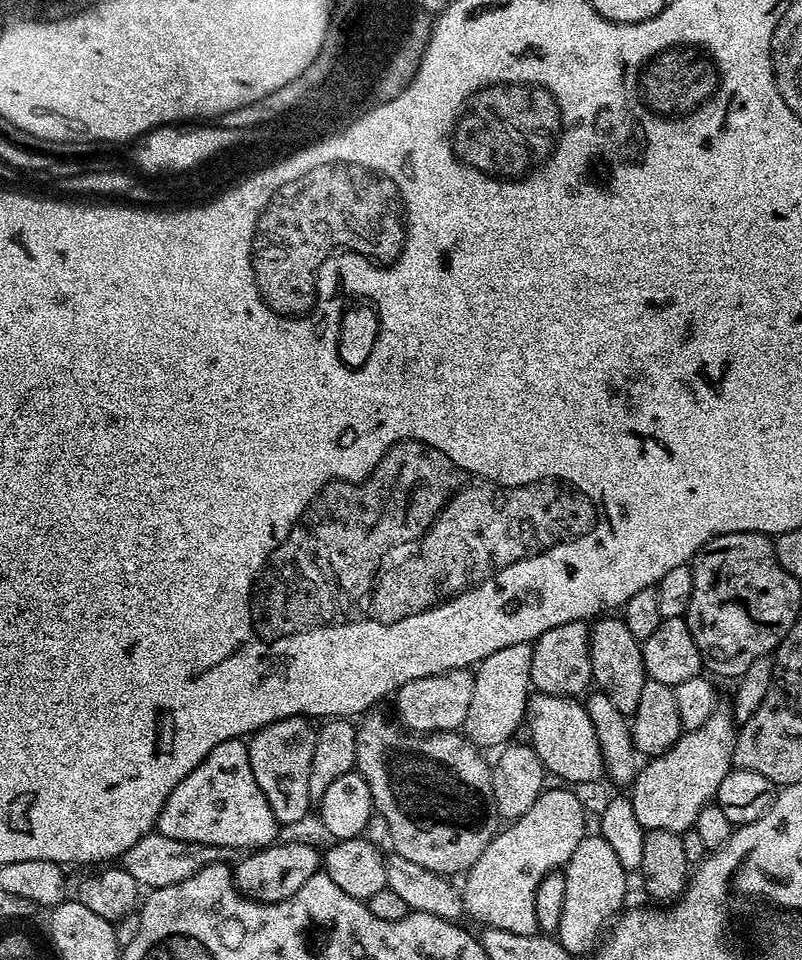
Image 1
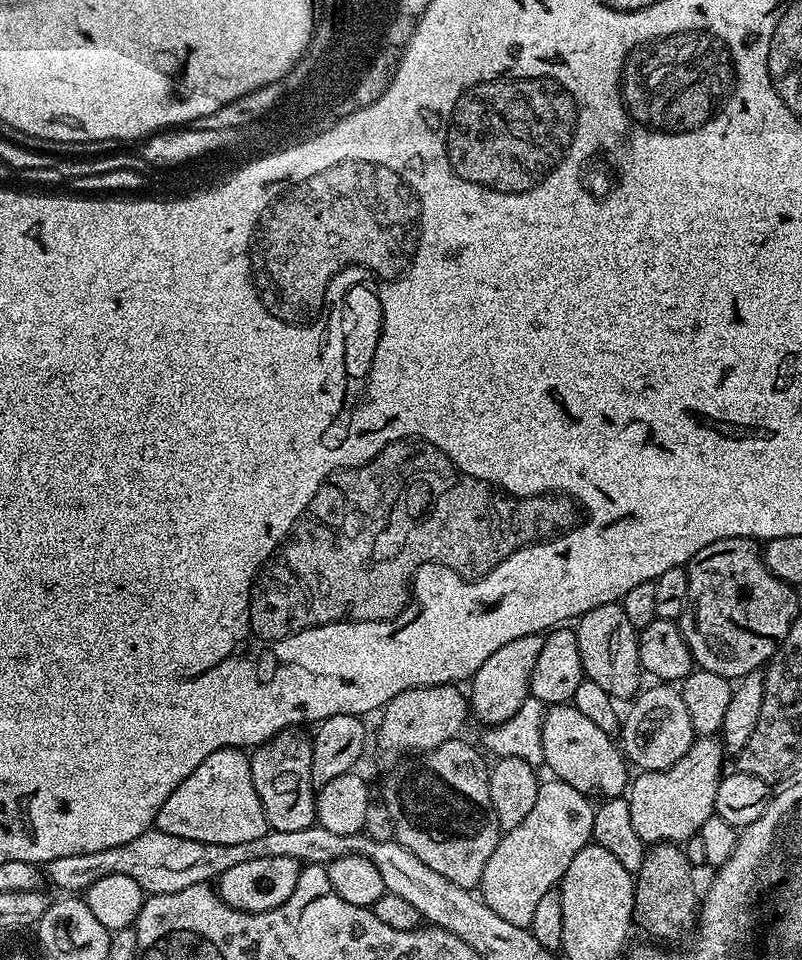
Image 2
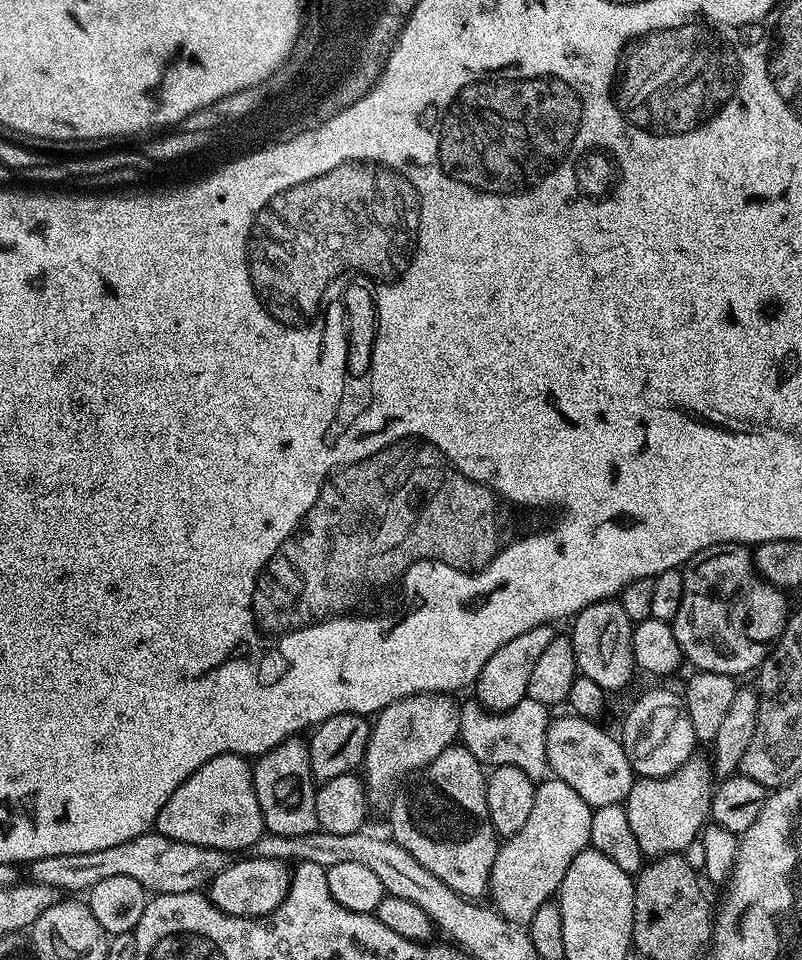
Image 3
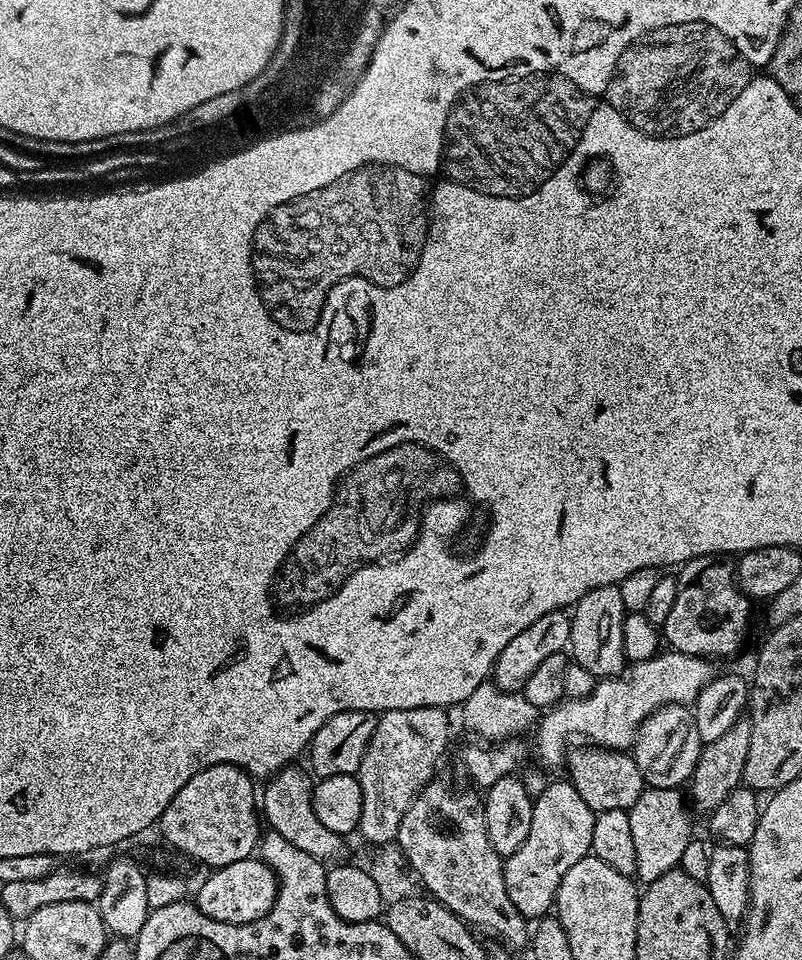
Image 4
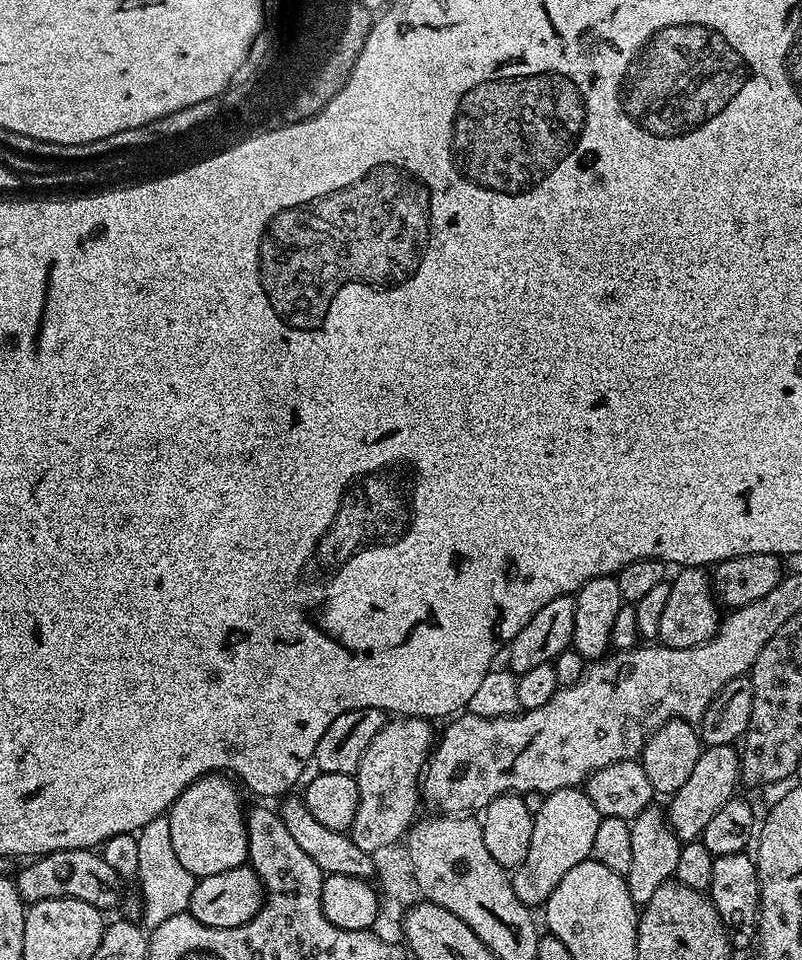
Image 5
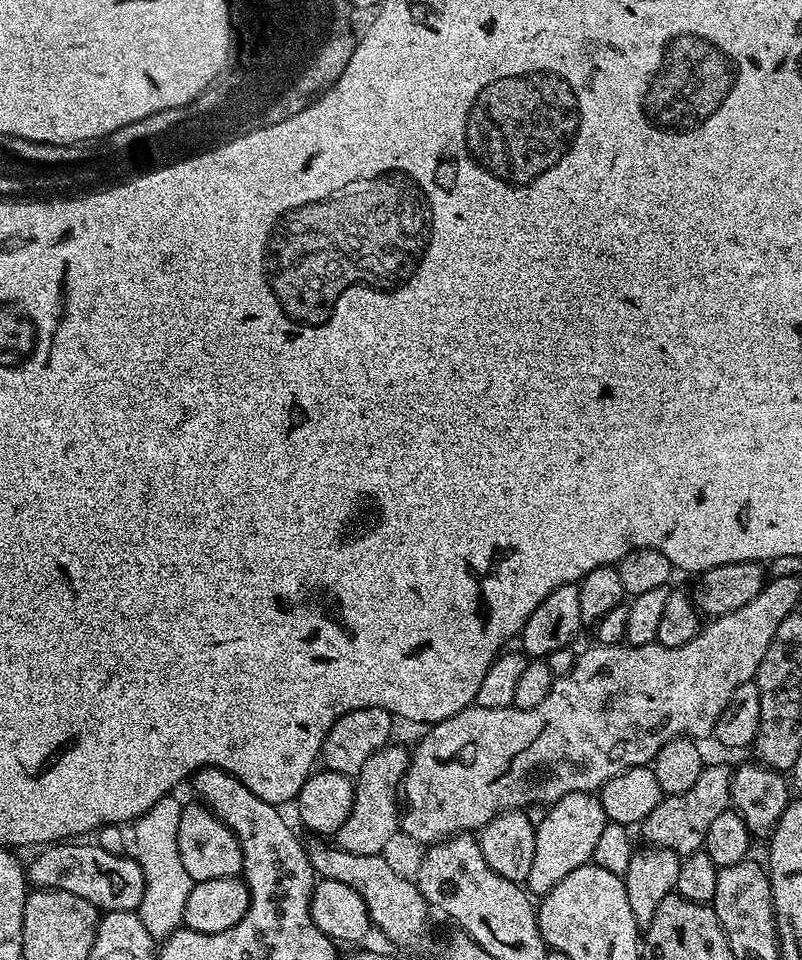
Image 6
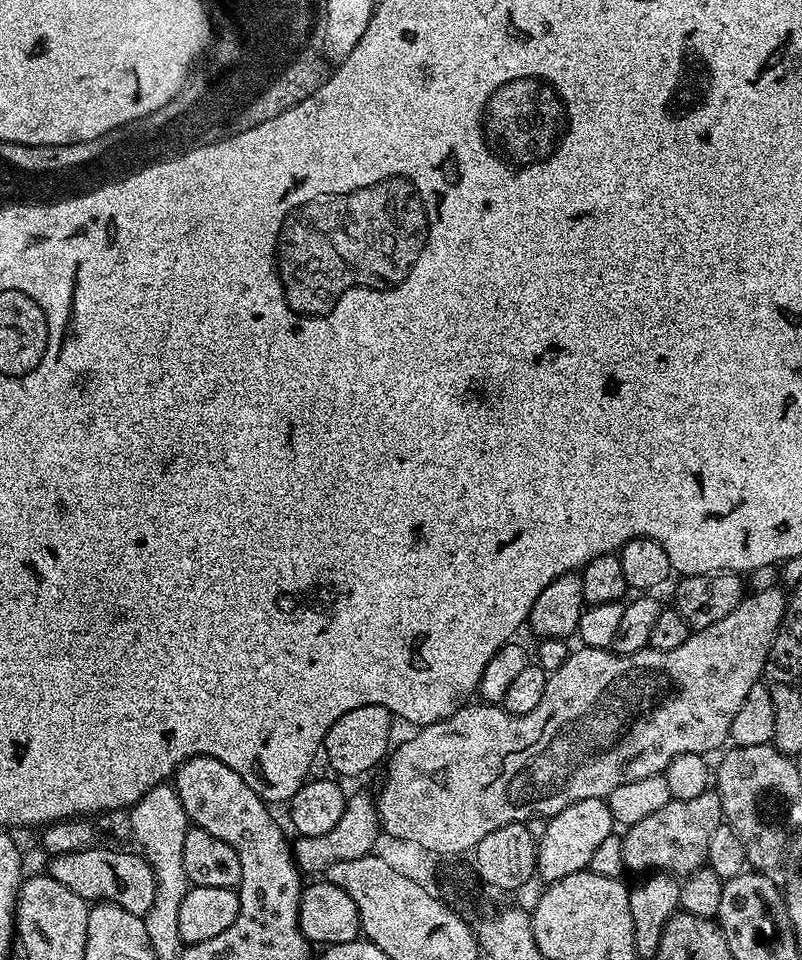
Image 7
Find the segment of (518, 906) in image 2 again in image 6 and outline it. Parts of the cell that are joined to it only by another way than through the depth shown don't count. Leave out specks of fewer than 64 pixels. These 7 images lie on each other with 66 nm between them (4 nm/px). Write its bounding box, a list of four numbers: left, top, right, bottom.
[526,792,610,898]

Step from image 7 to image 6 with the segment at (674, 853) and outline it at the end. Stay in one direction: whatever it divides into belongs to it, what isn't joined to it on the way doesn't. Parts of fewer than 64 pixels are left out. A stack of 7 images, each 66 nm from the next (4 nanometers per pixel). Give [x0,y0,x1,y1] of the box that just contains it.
[643,763,732,858]

